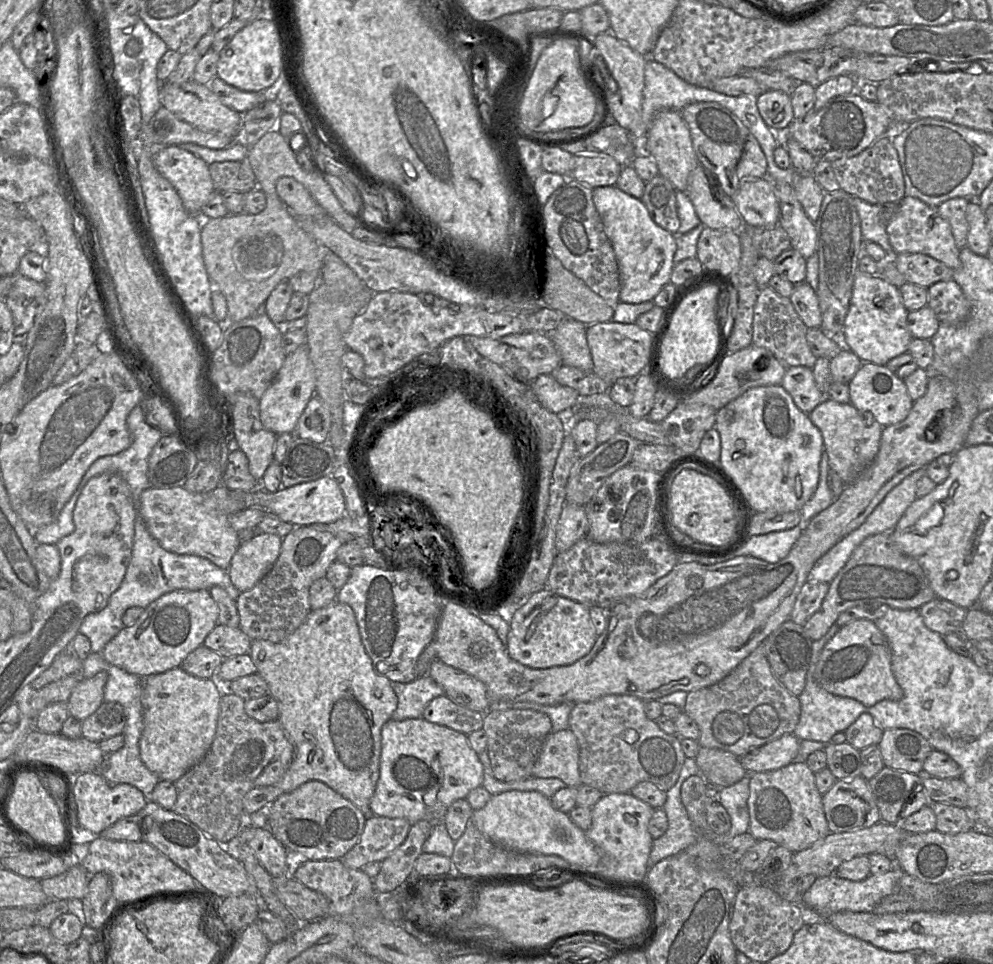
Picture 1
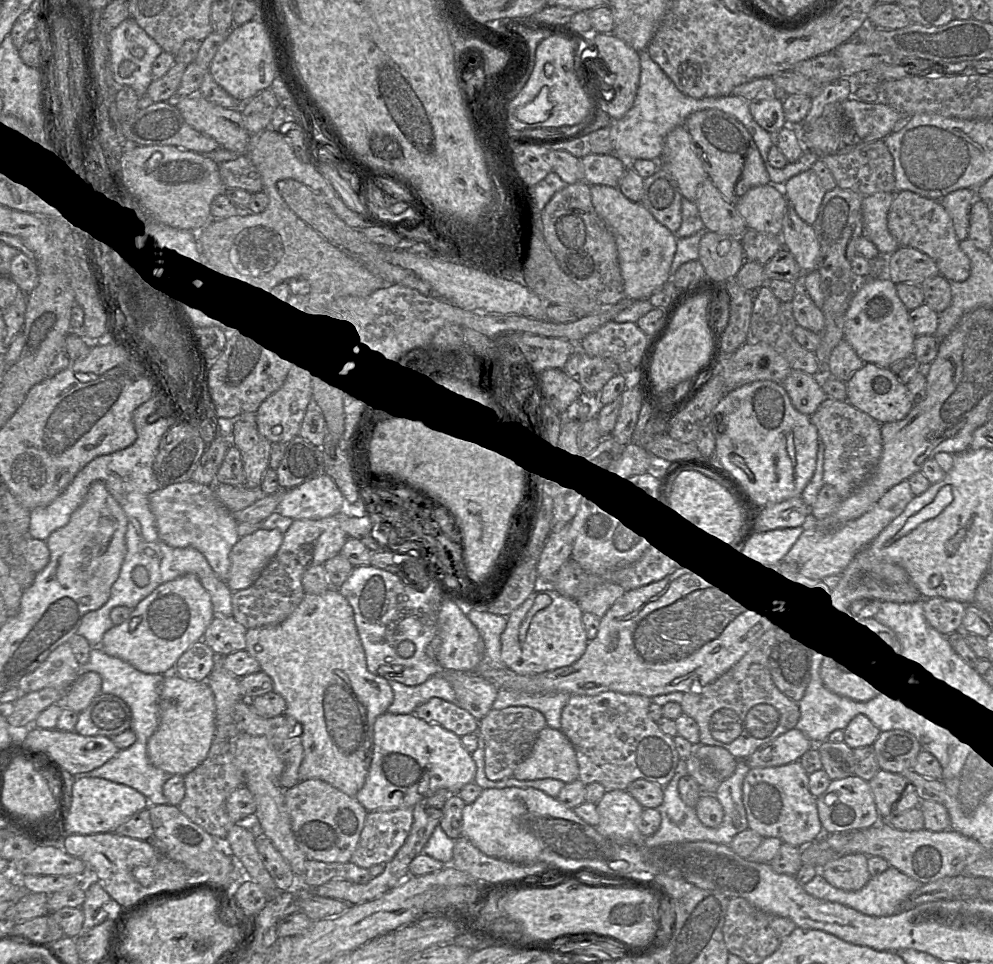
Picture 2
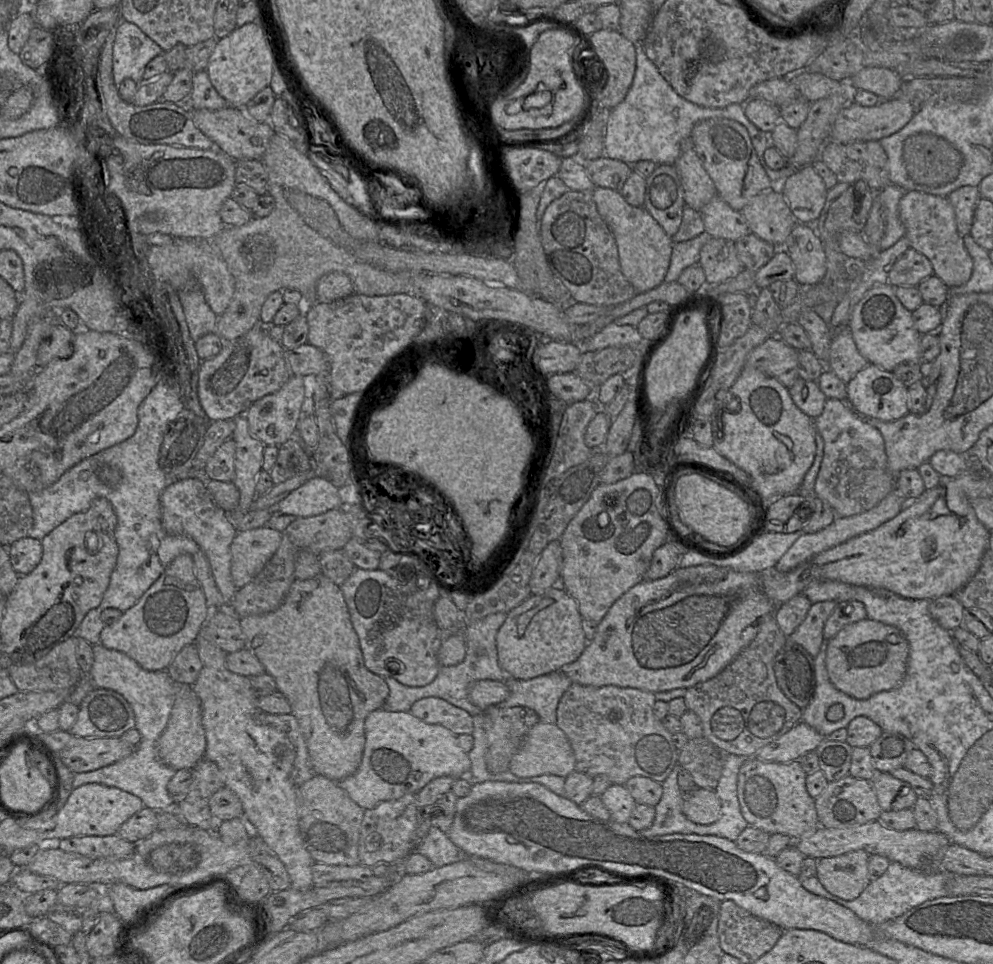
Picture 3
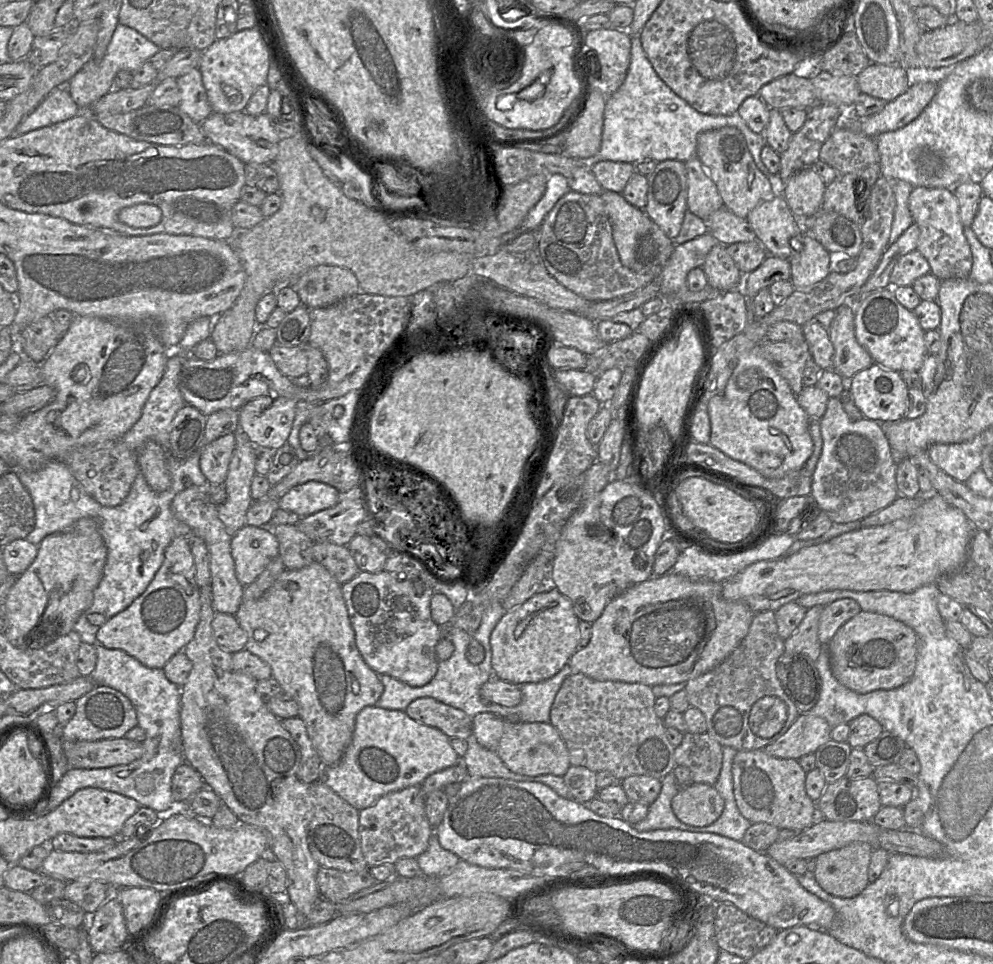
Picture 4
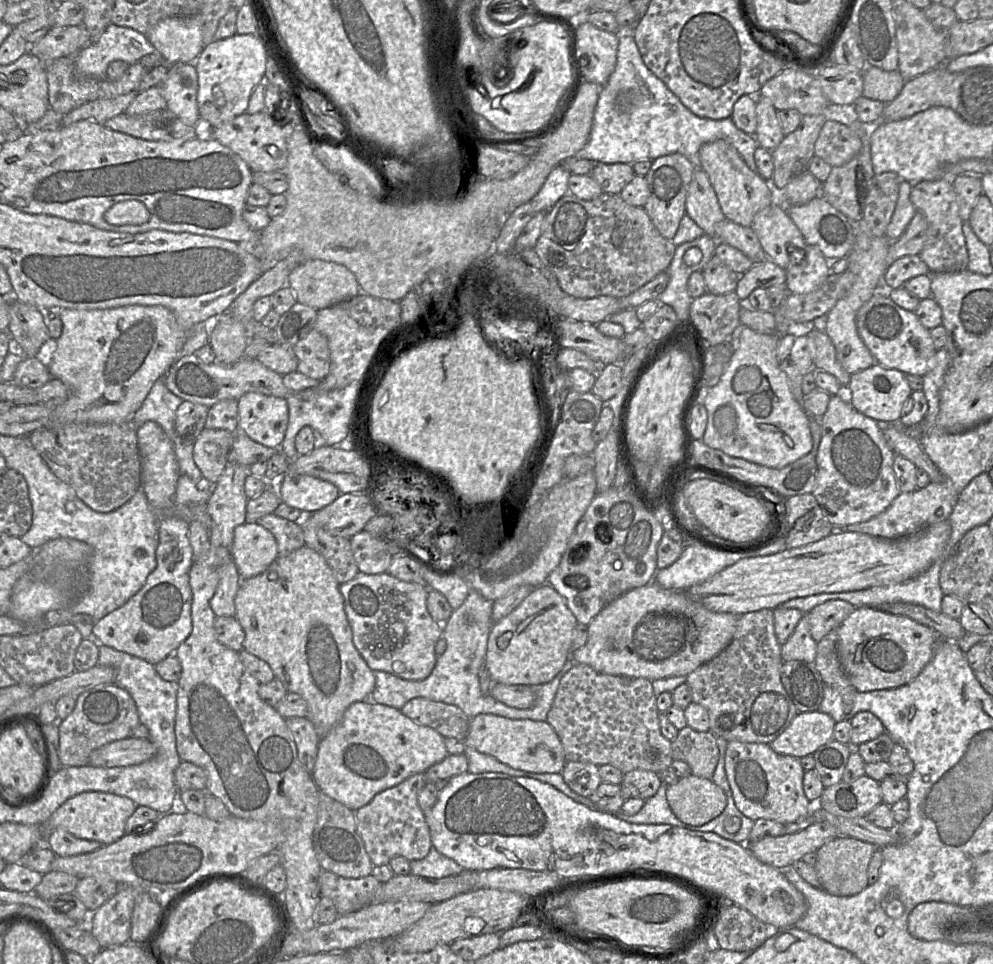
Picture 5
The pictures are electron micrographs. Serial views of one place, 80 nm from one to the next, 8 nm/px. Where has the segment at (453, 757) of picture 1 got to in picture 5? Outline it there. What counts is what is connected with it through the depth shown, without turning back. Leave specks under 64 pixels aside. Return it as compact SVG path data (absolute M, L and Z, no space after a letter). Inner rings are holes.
M366 700L351 704L341 721L320 739L311 776L321 792L356 811L367 805L378 793L413 774L425 773L448 755L444 737L436 730L416 723L396 708Z

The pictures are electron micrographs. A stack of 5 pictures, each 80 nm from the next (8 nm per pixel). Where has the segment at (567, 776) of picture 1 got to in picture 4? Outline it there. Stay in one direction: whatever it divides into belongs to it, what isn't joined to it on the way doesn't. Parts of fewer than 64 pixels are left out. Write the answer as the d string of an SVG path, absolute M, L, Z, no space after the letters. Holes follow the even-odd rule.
M478 713L472 718L472 734L481 746L494 751L512 772L521 775L563 777L571 765L564 740L549 722L510 722L493 713Z

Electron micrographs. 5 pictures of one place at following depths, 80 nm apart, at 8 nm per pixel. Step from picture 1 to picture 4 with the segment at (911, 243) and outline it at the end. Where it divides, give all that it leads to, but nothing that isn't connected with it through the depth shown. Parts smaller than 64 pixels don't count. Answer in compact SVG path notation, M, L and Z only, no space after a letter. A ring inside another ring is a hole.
M914 187L909 197L909 209L920 230L917 250L928 261L930 274L941 281L970 278L972 252L964 234L954 191L946 188Z

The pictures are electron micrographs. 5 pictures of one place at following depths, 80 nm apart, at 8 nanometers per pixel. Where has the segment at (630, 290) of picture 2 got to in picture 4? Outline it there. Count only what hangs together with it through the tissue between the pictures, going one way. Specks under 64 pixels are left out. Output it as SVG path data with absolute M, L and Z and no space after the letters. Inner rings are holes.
M603 190L601 197L604 201L607 214L612 224L612 236L622 264L639 273L652 273L658 278L661 265L643 265L636 259L638 241L646 235L653 221L644 209L628 203L621 193Z

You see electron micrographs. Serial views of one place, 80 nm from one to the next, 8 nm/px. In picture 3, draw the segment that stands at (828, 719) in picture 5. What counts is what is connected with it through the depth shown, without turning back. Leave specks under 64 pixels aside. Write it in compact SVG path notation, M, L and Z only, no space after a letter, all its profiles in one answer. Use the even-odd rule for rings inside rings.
M803 721L788 732L762 747L755 755L764 762L788 763L816 750L825 738Z

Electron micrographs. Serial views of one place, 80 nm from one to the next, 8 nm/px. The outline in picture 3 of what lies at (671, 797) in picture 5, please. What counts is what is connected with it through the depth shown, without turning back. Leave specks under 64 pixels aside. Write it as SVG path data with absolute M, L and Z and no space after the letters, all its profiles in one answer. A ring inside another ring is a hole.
M697 788L684 793L682 811L688 820L696 824L712 824L720 818L721 801L715 791Z

